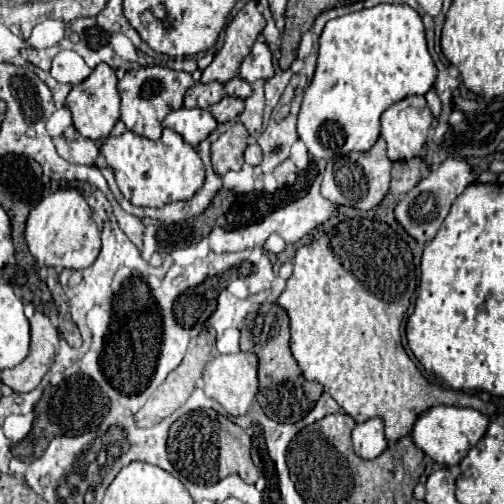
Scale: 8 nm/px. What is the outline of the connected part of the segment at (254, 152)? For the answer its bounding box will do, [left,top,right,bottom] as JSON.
[244,142,262,166]

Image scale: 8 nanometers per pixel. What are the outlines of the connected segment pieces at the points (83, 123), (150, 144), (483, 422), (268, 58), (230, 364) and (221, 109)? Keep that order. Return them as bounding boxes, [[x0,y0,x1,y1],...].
[[66,64,120,140],[100,128,204,206],[412,406,488,466],[240,42,274,82],[204,352,258,416],[208,96,244,122]]

